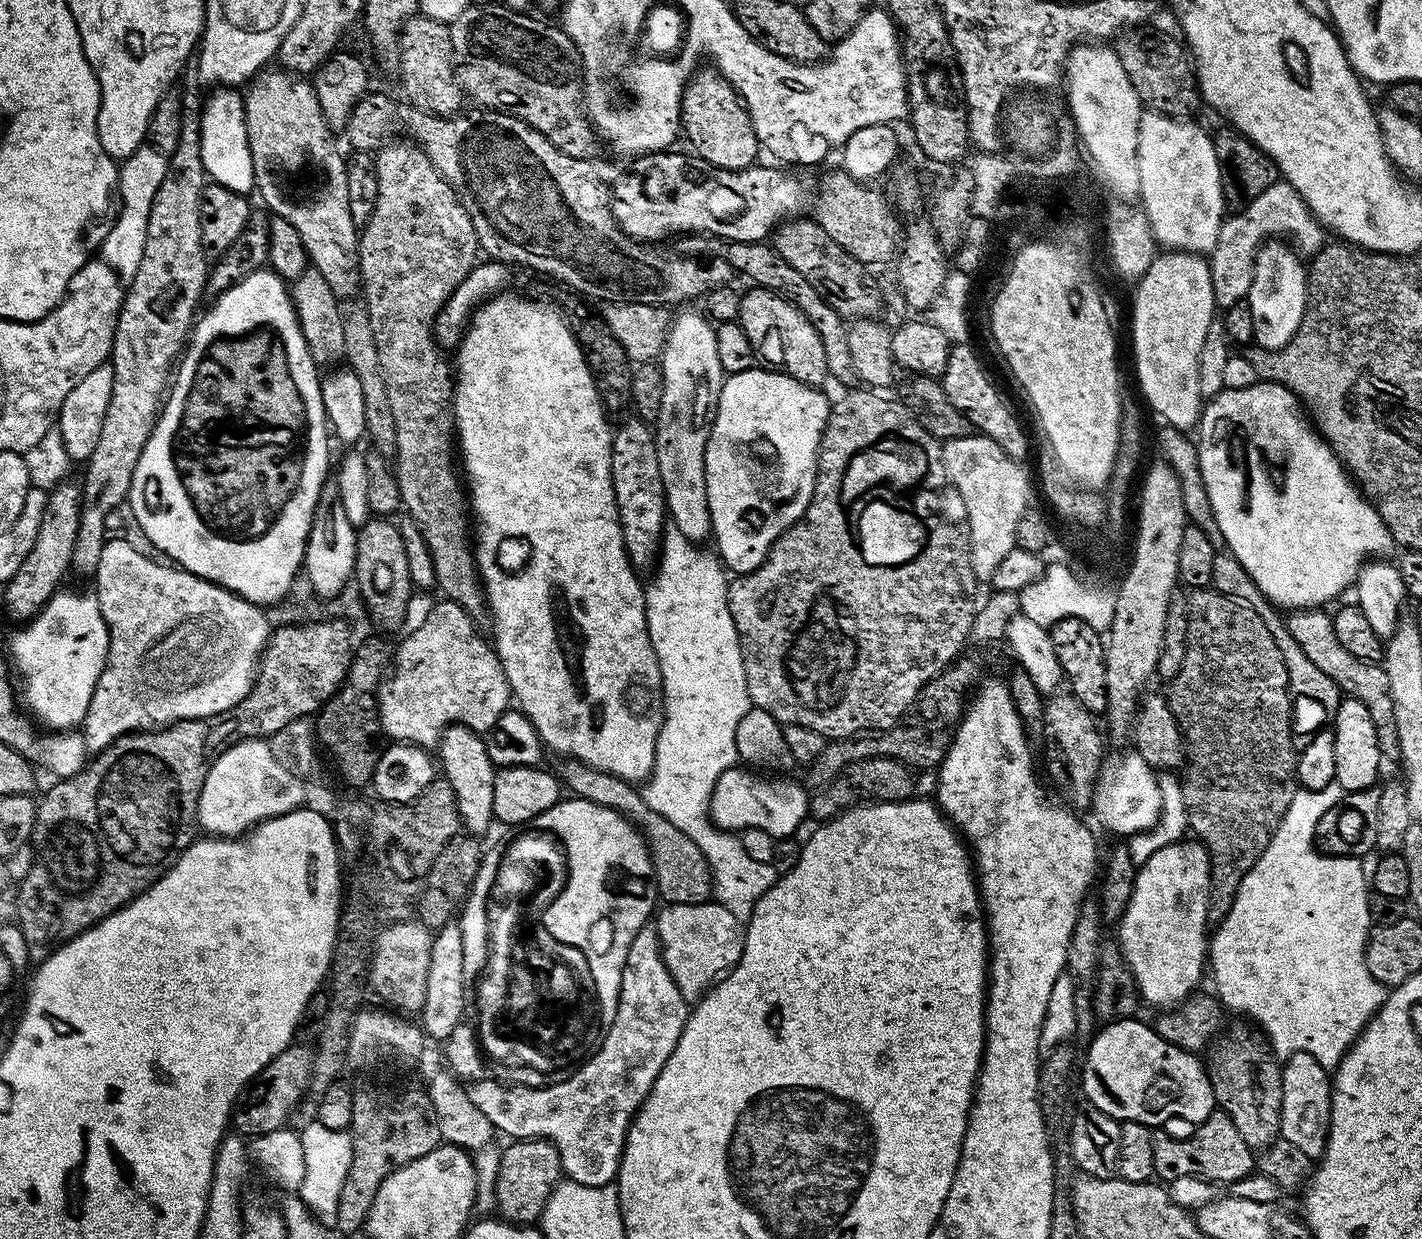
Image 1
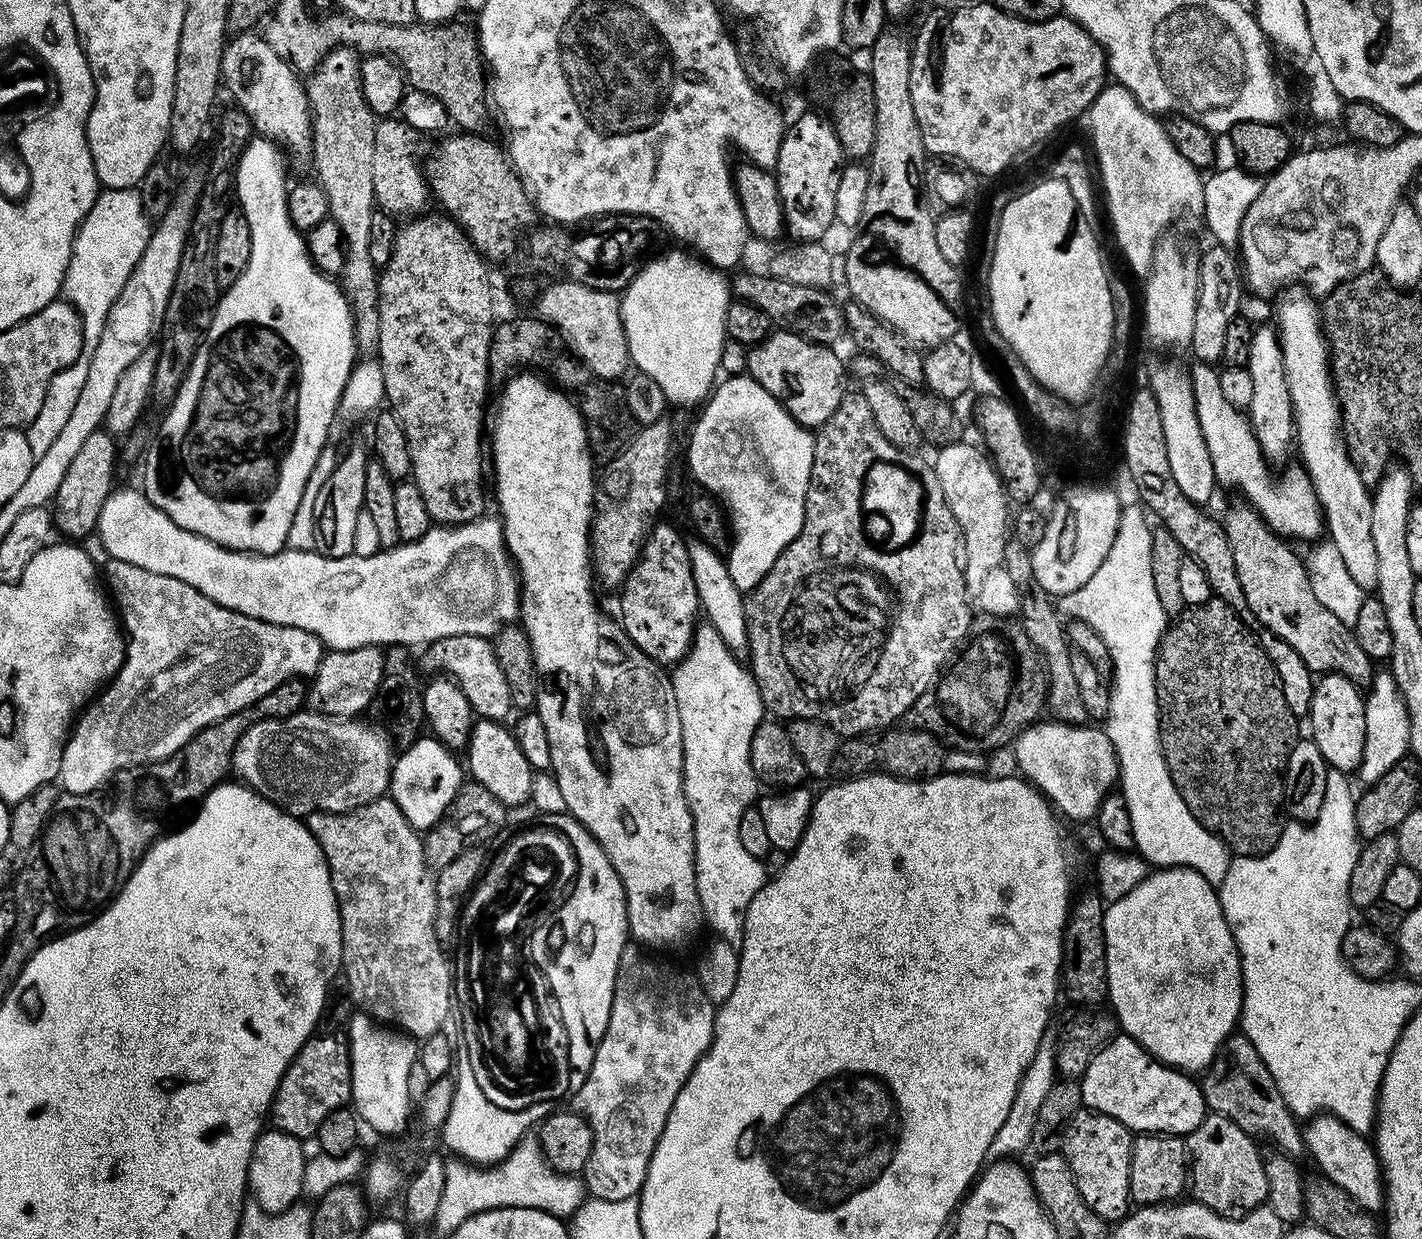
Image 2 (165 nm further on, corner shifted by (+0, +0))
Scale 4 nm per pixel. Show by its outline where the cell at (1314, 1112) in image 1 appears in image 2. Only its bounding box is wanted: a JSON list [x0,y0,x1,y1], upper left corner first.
[1303,1114,1386,1214]

